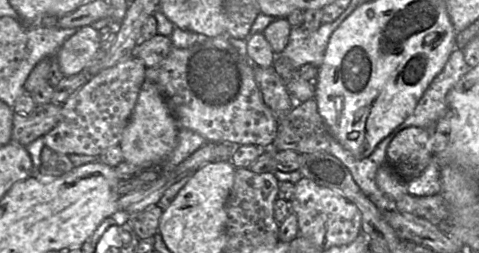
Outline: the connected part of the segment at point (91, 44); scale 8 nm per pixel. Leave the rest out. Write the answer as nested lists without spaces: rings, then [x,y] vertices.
[[[84,26],[68,39],[57,52],[55,59],[63,76],[83,72],[100,50],[101,35],[93,26]]]

